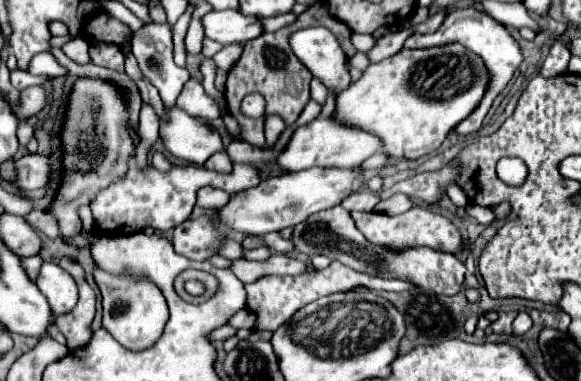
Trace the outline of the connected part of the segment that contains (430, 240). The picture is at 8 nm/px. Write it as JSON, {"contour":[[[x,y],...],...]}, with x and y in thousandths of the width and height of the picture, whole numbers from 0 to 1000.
{"contour":[[[714,543],[690,564],[663,564],[663,559],[645,559],[645,554],[642,559],[608,554],[604,570],[608,570],[614,601],[642,643],[664,646],[676,656],[697,654],[697,648],[742,648],[752,659],[780,664],[780,669],[797,659],[797,622],[790,612],[790,601],[766,564],[756,564],[742,549]]]}

